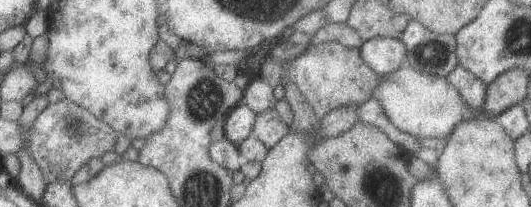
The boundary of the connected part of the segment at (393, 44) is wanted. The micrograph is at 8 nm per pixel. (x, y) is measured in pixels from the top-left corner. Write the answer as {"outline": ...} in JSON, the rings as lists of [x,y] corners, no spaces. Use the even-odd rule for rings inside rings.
{"outline":[[[374,37],[363,41],[361,57],[370,68],[379,75],[389,75],[397,71],[404,58],[406,58],[406,46],[398,38]]]}

